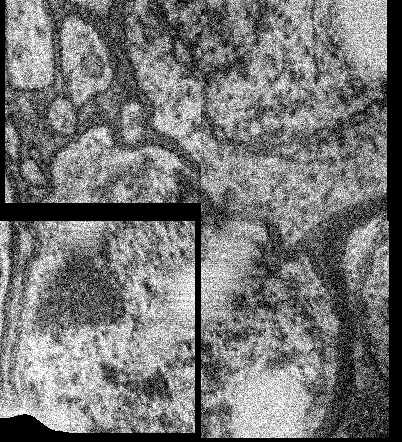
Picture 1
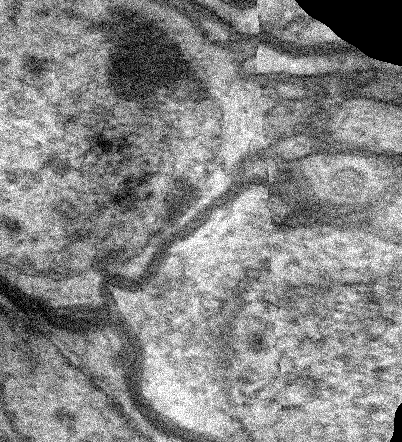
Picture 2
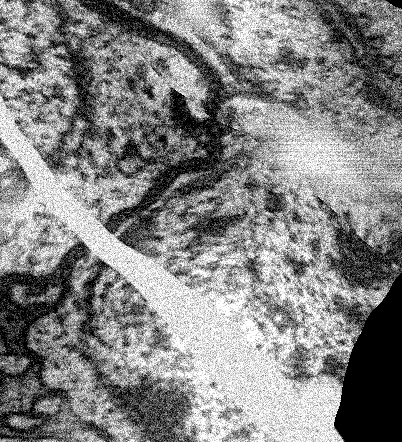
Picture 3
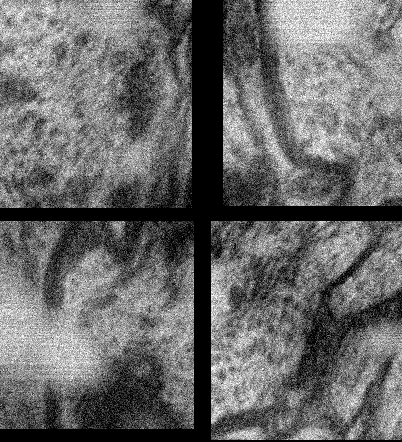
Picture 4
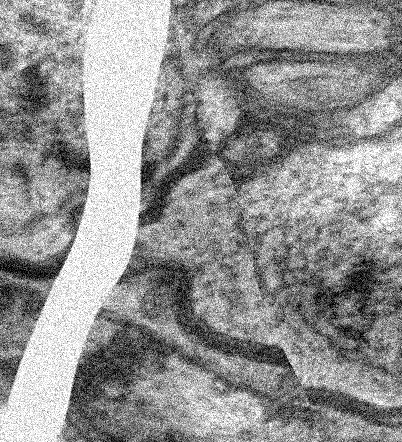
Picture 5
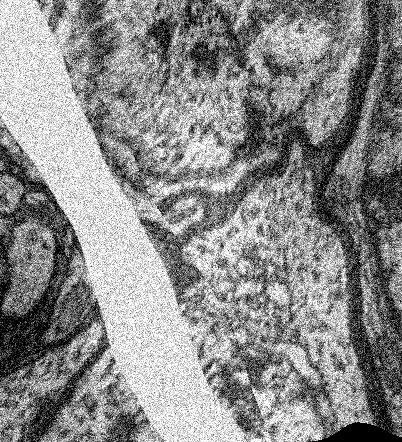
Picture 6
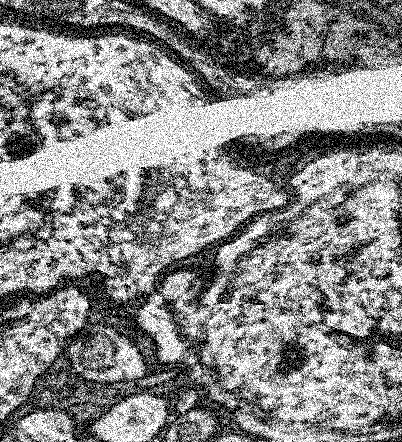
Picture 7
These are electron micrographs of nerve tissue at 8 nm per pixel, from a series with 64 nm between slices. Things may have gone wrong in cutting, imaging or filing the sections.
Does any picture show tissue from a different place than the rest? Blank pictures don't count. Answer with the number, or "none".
none

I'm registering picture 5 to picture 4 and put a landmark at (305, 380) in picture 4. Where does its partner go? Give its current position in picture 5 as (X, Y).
(293, 131)

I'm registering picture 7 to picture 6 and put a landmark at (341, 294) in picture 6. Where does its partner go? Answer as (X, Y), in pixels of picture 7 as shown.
(121, 46)

